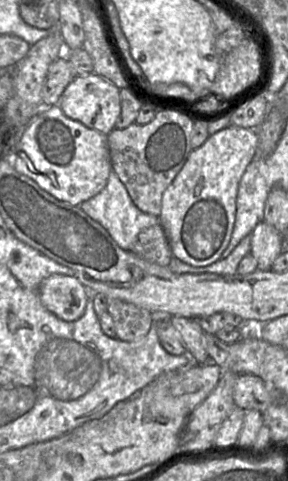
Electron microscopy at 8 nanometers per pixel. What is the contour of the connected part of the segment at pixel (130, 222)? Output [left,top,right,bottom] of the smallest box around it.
[79,171,159,251]

